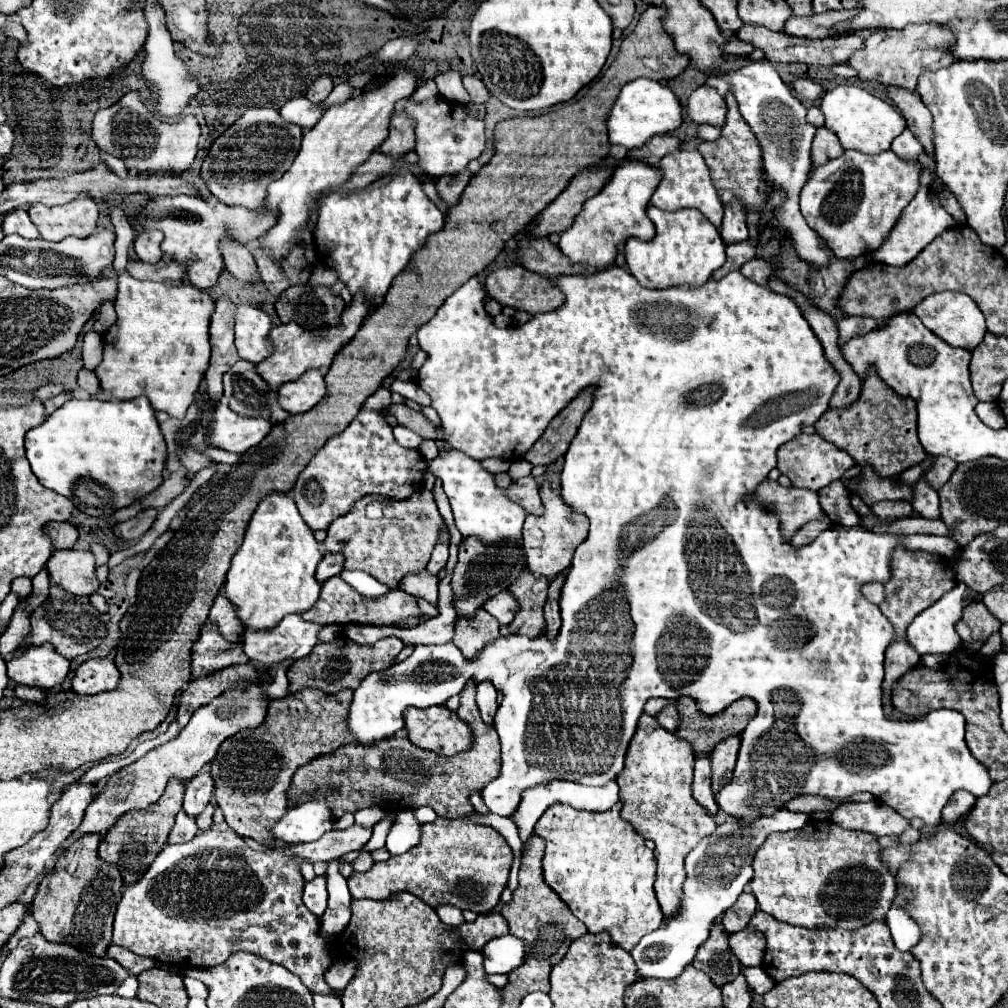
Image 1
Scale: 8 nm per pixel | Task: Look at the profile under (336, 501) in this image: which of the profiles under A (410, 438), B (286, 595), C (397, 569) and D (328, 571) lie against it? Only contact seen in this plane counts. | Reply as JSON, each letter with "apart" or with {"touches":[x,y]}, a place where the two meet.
{"A":{"touches":[400,444]},"B":{"touches":[300,513]},"C":{"touches":[348,512]},"D":"apart"}

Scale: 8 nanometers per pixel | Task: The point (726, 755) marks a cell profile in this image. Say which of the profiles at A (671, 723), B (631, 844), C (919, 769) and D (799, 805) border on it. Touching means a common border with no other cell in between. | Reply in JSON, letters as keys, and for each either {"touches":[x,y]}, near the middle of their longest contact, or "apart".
{"A":"apart","B":"apart","C":{"touches":[734,767]},"D":"apart"}

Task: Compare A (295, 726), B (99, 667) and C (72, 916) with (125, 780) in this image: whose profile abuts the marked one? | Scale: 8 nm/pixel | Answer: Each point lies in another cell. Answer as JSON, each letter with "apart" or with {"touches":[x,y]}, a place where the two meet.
{"A":{"touches":[240,731]},"B":"apart","C":{"touches":[78,839]}}

